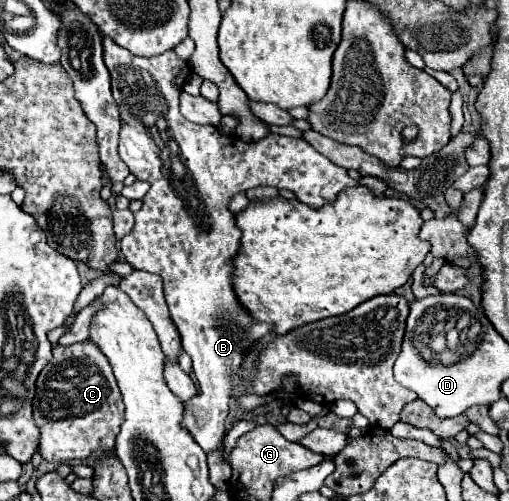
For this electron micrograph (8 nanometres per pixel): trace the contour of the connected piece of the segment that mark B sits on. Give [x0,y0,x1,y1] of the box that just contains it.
[102,37,358,455]

